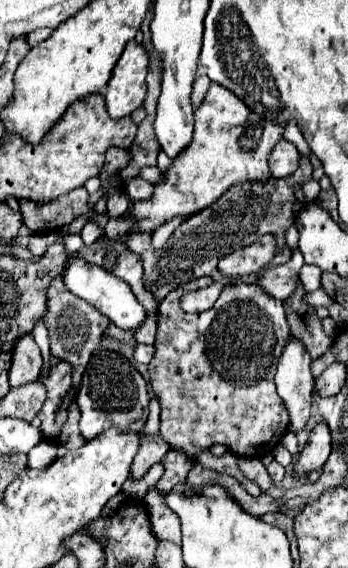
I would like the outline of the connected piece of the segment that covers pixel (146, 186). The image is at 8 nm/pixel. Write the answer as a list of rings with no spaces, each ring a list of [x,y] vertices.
[[[135,176],[135,180],[127,180],[125,184],[125,192],[131,200],[147,200],[153,194],[153,184],[149,184],[147,180],[141,180],[139,176]]]

